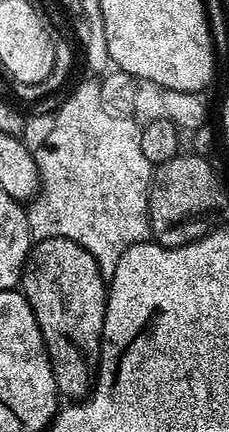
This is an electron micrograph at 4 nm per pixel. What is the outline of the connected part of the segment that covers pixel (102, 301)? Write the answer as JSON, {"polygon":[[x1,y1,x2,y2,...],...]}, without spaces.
{"polygon":[[66,238,37,240,24,263,18,288,30,302,38,330,42,330,56,389,69,401,85,399,91,393,100,363,100,339,108,305,106,277,100,273,94,254]]}

